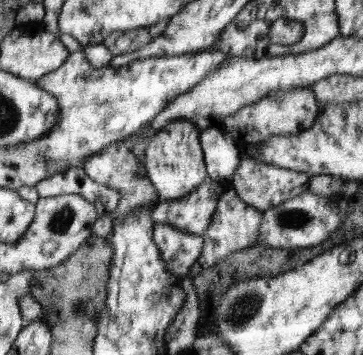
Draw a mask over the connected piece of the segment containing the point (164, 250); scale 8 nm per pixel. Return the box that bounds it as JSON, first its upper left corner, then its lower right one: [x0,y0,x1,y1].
[153,222,203,278]

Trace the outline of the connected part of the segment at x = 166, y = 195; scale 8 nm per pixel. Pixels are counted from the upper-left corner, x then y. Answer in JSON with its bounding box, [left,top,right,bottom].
[145,120,208,200]

